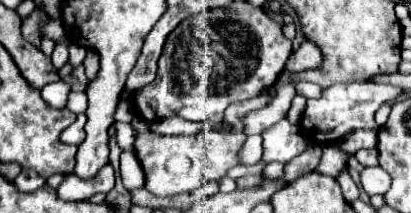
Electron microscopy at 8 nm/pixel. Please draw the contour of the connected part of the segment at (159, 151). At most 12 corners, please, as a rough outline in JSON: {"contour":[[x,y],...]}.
{"contour":[[134,114],[144,188],[190,192],[238,164],[246,136],[160,136]]}

